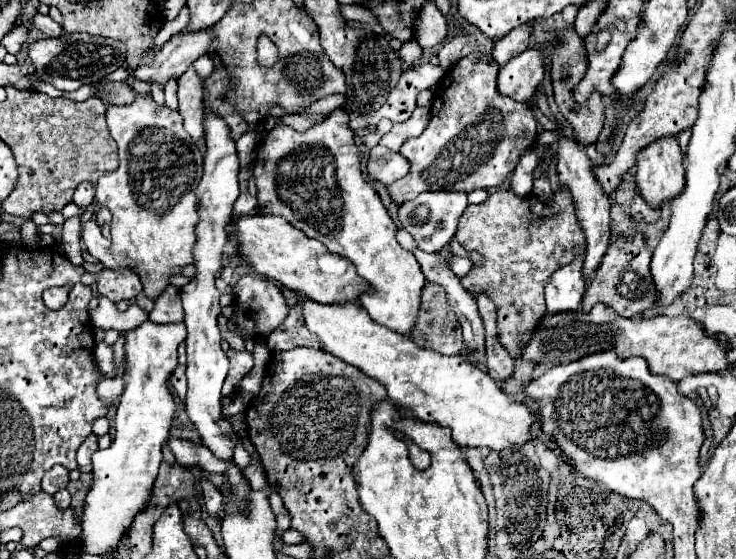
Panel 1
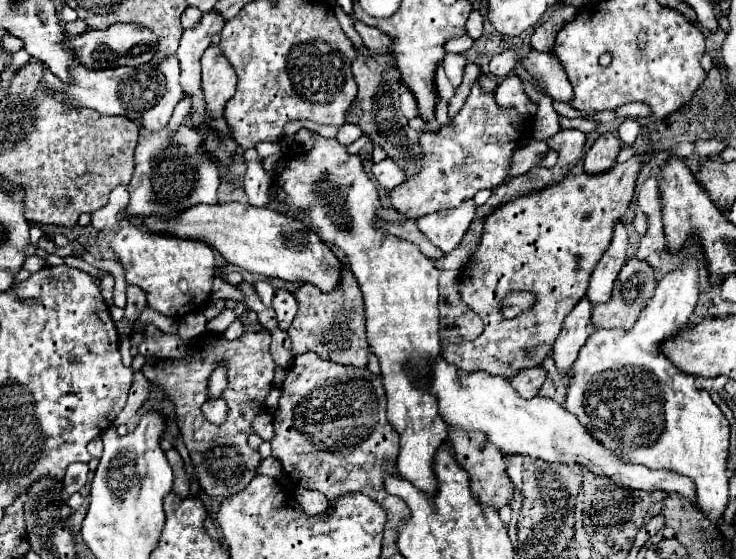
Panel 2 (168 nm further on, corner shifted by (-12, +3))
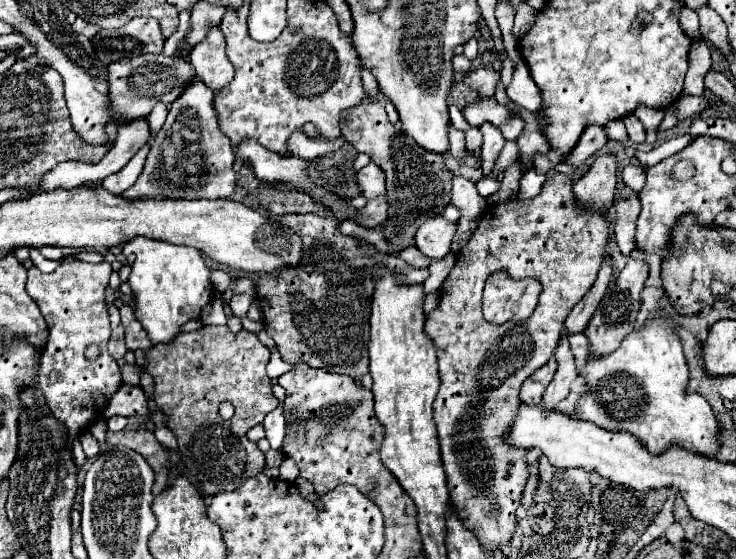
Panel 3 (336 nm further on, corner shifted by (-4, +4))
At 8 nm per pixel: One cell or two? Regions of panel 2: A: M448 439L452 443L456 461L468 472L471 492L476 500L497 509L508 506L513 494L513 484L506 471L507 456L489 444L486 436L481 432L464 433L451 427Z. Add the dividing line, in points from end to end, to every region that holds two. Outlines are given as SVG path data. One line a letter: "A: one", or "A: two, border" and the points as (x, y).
A: one

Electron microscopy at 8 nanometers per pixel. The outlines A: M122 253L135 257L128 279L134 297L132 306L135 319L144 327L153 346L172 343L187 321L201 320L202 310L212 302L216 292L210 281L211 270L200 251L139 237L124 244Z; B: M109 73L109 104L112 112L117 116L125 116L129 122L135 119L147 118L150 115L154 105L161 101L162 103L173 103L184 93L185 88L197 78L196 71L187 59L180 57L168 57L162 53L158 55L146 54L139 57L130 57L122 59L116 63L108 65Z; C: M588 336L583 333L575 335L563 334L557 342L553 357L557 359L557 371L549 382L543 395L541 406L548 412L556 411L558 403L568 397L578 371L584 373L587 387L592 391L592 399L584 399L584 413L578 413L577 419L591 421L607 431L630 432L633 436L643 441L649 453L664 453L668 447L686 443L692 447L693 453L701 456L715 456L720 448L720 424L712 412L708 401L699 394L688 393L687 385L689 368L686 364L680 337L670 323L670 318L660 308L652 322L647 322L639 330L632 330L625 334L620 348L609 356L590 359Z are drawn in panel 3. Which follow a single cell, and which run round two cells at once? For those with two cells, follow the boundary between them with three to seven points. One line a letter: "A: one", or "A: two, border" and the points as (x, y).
A: one
B: one
C: two, border (569, 336), (568, 345), (578, 370)

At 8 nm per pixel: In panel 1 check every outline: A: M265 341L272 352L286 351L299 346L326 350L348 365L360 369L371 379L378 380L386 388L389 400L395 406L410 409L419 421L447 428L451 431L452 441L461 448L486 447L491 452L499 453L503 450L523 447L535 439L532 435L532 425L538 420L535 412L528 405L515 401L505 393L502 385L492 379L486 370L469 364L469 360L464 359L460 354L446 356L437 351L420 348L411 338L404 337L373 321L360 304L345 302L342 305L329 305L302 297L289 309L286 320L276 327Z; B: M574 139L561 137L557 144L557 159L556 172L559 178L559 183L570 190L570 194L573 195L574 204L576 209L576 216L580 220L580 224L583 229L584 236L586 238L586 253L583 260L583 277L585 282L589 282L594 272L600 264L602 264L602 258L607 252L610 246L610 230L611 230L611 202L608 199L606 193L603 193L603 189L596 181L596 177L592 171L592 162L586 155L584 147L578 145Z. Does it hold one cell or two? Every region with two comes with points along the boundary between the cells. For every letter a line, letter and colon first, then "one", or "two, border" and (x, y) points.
A: two, border (301, 299), (305, 324), (316, 335), (325, 349)
B: one

